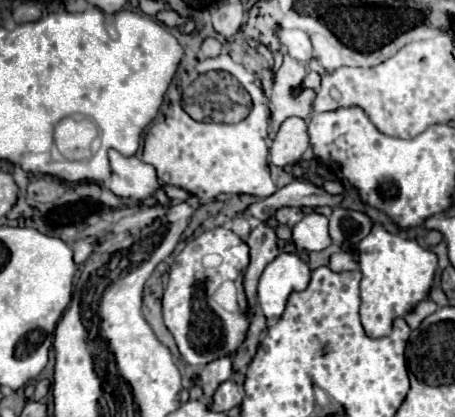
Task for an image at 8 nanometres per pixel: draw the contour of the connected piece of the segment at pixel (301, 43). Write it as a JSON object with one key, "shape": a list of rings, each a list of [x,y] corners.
{"shape":[[[280,30],[278,36],[280,36],[282,44],[286,46],[286,50],[292,58],[296,58],[304,64],[308,64],[314,58],[310,38],[302,30]]]}

